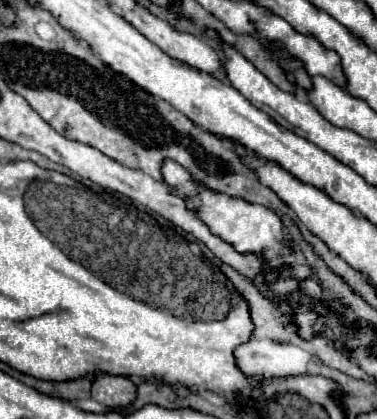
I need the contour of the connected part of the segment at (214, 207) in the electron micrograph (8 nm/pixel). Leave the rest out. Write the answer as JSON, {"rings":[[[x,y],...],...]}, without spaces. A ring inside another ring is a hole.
{"rings":[[[166,160],[166,164],[162,166],[162,174],[164,174],[164,180],[170,186],[170,190],[174,194],[186,198],[188,208],[198,212],[198,216],[202,220],[206,220],[206,224],[210,226],[210,230],[216,236],[230,242],[238,252],[264,252],[268,268],[288,266],[286,270],[282,270],[278,274],[278,282],[266,294],[270,298],[278,298],[278,296],[286,298],[286,300],[296,298],[298,280],[312,276],[312,270],[308,266],[296,266],[294,254],[282,244],[282,220],[280,220],[280,216],[276,212],[272,212],[268,208],[262,208],[262,206],[256,206],[256,204],[246,204],[244,200],[230,198],[226,194],[216,194],[216,192],[204,188],[202,184],[194,182],[192,176],[180,164],[174,164],[172,160]]]}

